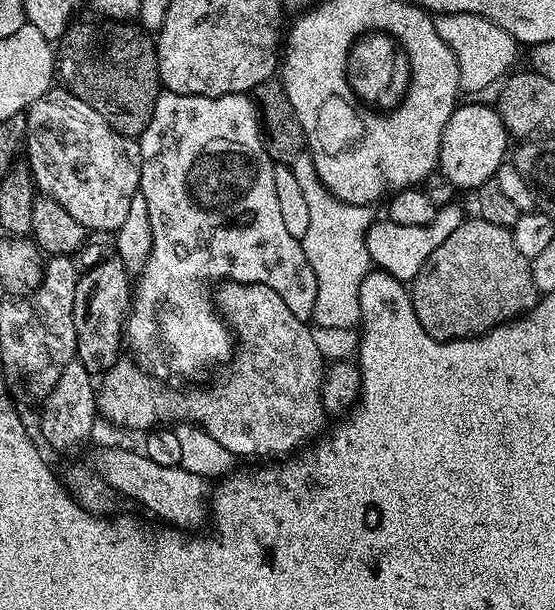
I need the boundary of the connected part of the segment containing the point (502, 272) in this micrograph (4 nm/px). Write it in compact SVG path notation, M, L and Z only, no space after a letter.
M465 219L426 260L410 281L414 314L435 340L466 340L515 320L536 307L532 265L514 246L512 233L494 222Z

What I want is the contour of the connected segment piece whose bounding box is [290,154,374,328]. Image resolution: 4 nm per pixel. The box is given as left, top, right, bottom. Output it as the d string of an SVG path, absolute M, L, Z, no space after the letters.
M311 155L299 156L290 167L294 178L298 178L298 186L302 186L302 195L310 209L310 226L306 226L302 243L310 270L314 270L318 282L318 298L314 298L311 323L315 326L356 328L360 323L362 282L372 264L367 252L367 232L374 223L373 209L339 200L318 178Z

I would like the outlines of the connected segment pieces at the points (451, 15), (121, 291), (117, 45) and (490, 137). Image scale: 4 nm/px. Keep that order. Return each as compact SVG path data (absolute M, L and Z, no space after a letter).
M446 12L437 15L435 21L438 38L442 38L446 46L450 46L458 62L460 87L465 93L491 89L490 86L496 79L499 81L513 71L512 63L516 60L518 45L509 32L502 30L502 26L484 16L469 12Z
M113 258L83 273L74 290L75 359L93 378L109 372L121 359L120 339L125 339L126 321L134 299L134 284L128 279L128 267L120 259Z
M96 18L93 24L73 23L58 41L58 80L86 106L98 110L115 132L139 138L152 121L162 85L156 41L128 22Z
M461 103L450 114L450 122L442 130L438 171L457 190L475 190L493 179L500 165L505 163L510 137L499 111L491 103Z

